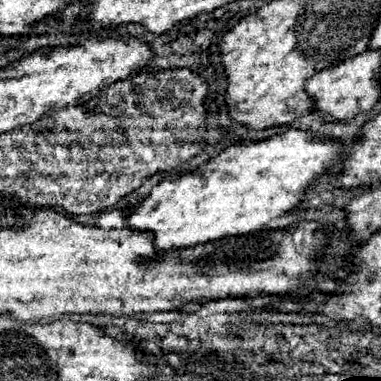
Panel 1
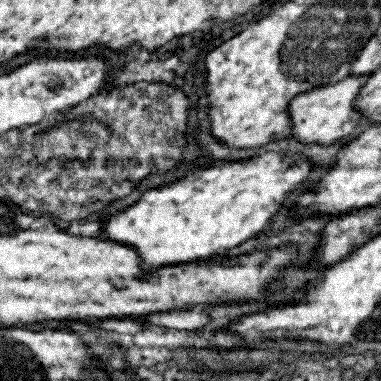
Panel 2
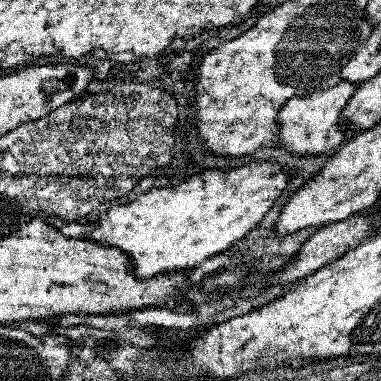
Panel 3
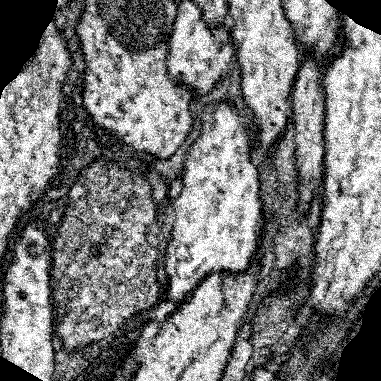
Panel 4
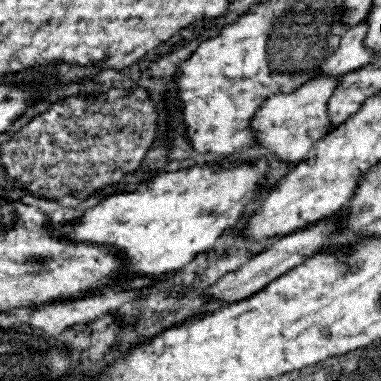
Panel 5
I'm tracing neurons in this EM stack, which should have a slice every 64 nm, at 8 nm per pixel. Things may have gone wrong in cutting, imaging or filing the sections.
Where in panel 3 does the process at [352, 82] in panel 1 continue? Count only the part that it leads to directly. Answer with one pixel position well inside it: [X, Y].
[310, 126]

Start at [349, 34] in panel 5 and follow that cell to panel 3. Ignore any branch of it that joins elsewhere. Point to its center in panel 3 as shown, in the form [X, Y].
[367, 62]

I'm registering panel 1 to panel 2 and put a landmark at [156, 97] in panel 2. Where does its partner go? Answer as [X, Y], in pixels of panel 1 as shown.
[164, 87]

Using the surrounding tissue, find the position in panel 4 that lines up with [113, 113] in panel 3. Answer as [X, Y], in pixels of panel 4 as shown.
[87, 205]

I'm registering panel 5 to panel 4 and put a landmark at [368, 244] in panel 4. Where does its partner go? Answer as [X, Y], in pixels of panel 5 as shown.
[238, 358]

